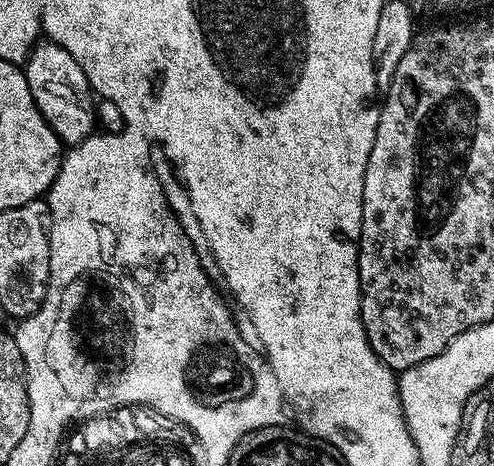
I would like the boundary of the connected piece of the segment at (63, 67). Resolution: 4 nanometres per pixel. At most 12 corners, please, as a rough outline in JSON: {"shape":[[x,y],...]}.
{"shape":[[32,46],[22,68],[65,146],[98,125],[94,90],[66,47]]}

